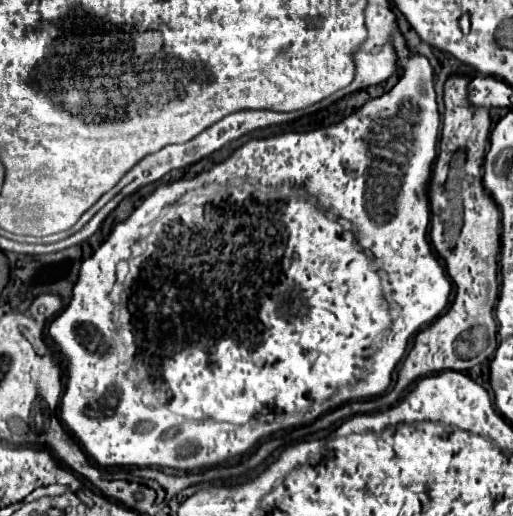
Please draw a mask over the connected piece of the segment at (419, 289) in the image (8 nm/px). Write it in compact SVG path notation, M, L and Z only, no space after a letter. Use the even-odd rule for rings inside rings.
M396 31L392 35L392 43L396 47L400 77L396 85L390 89L390 93L384 93L382 97L368 101L362 109L346 117L342 123L330 125L326 129L316 129L310 133L284 133L284 135L258 139L258 141L252 139L246 145L242 145L238 151L234 151L234 155L228 157L224 163L214 164L209 171L201 172L192 178L185 176L174 182L161 183L158 189L149 194L125 221L116 224L108 239L91 257L81 263L80 277L74 285L74 299L50 323L48 337L54 341L54 345L60 349L60 353L68 361L68 383L62 395L62 419L68 425L68 429L78 437L84 451L98 465L102 467L122 467L122 465L170 467L170 469L184 469L184 471L212 467L212 465L220 465L228 461L230 457L248 453L252 447L256 447L256 443L260 443L262 439L272 436L279 430L310 424L322 413L326 413L330 407L338 407L346 401L376 397L388 389L392 381L392 371L398 365L398 361L404 357L410 337L414 337L414 333L418 333L422 325L432 323L446 309L452 283L446 277L446 271L442 269L438 257L432 253L432 247L426 239L426 231L430 223L426 185L430 179L432 163L436 159L436 143L438 143L441 127L441 116L438 111L436 93L434 93L434 83L432 83L432 67L424 55L412 53L408 49L402 33ZM295 188L300 189L297 192L304 198L316 199L318 205L324 209L320 209L318 205L312 205L310 201L290 199L296 193ZM334 215L340 215L340 219L348 219L352 223L351 231L354 236L344 229L340 219L336 219ZM316 267L328 267L328 271L324 271L324 295L308 295L308 275L312 275ZM204 327L206 329L224 327L226 331L220 339L212 339L204 333Z

